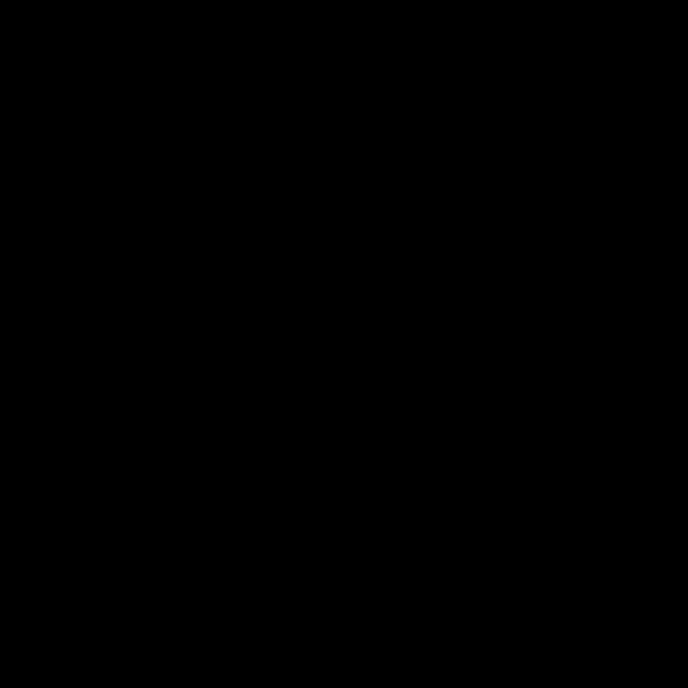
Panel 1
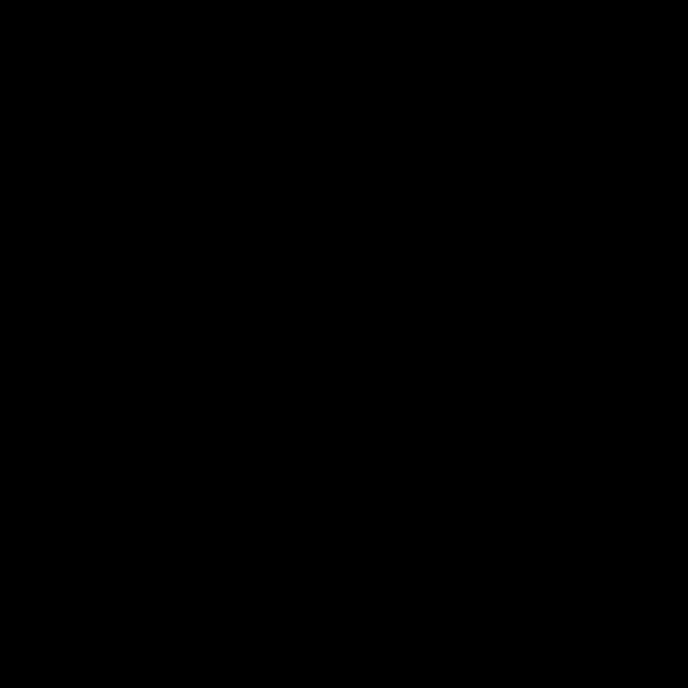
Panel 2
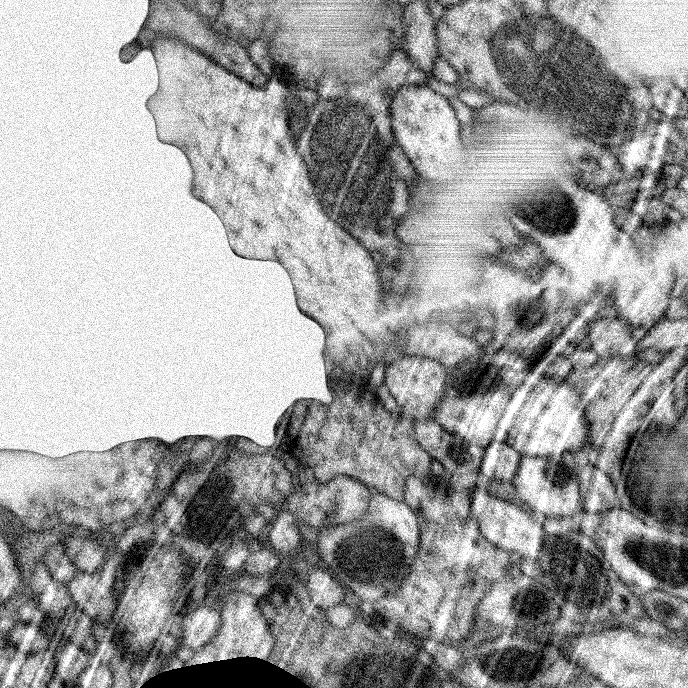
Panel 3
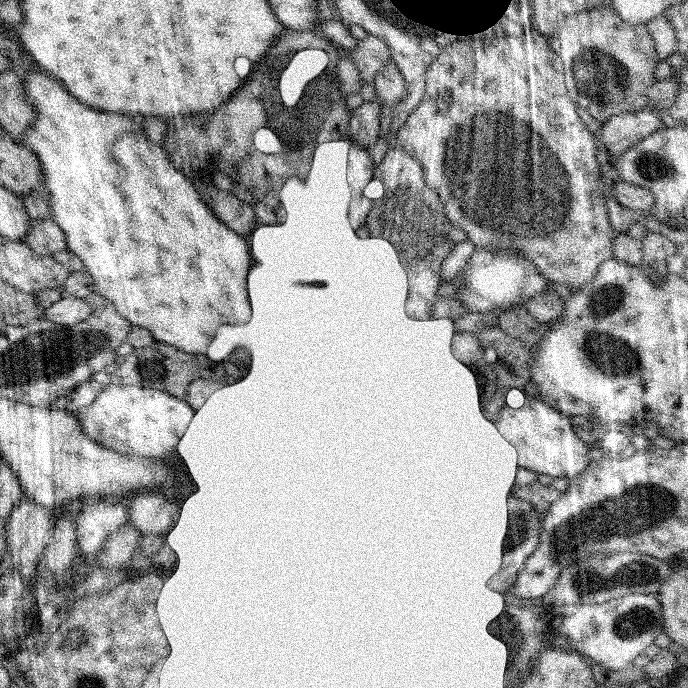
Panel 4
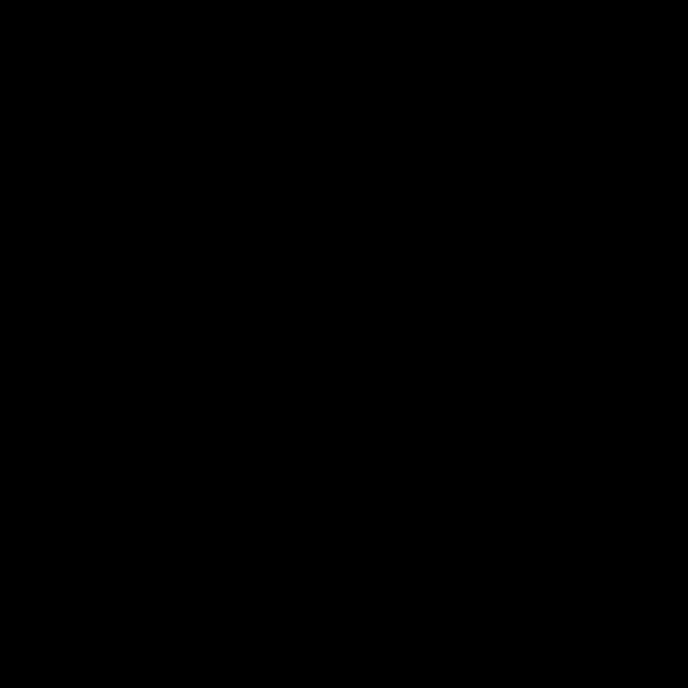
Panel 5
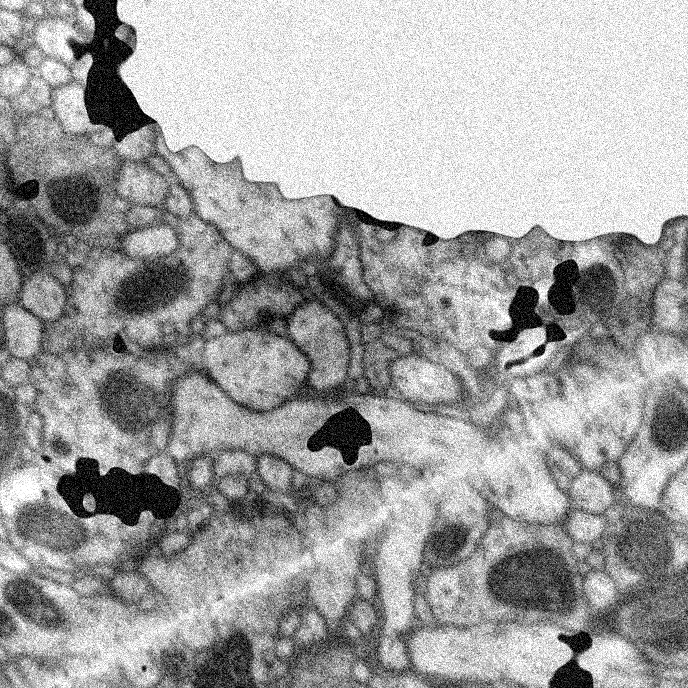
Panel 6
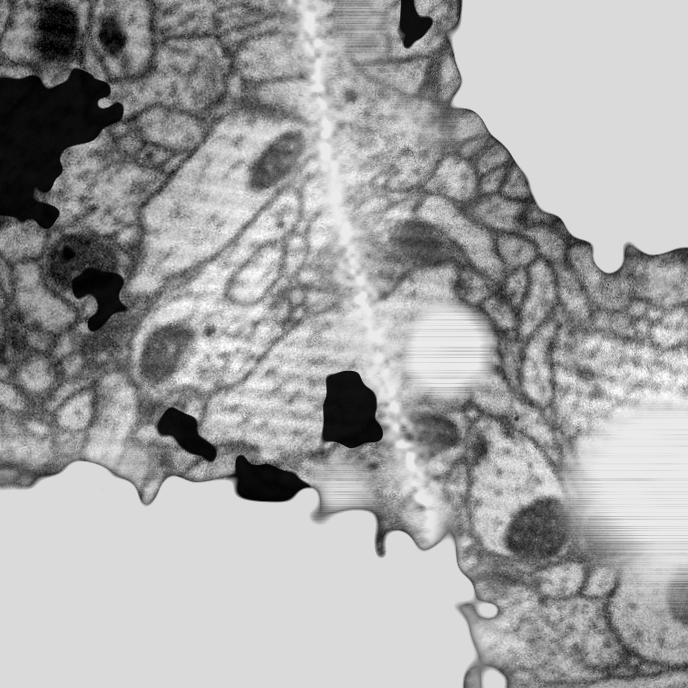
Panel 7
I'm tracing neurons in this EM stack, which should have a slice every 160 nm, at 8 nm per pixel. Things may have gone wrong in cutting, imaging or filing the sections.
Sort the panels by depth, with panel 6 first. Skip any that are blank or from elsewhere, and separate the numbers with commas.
6, 4, 3, 7

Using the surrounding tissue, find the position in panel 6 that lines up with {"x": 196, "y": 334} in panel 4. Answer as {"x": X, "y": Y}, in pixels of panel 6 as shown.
{"x": 300, "y": 264}

